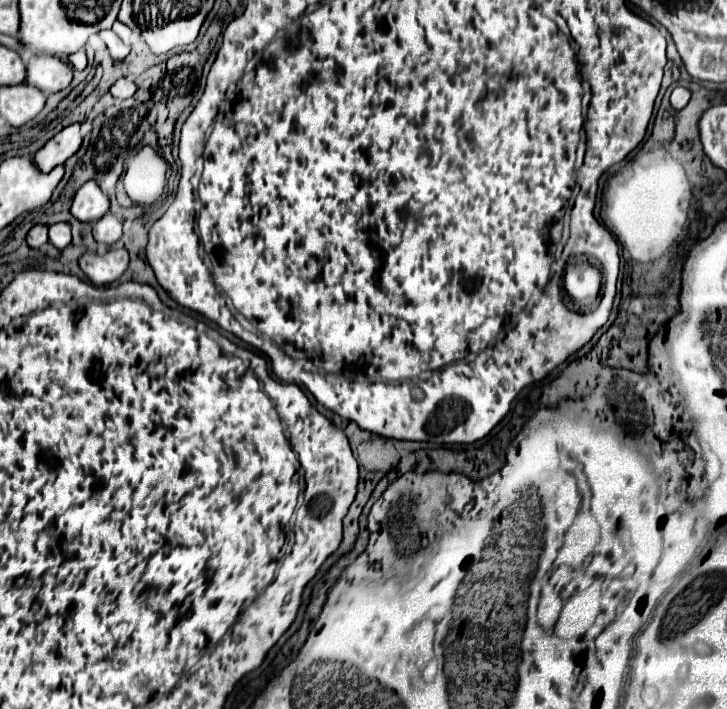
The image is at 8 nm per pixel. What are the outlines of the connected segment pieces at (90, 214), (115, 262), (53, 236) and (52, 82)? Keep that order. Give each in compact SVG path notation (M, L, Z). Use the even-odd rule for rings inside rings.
M88 181L76 191L70 213L82 223L96 221L108 213L108 205L110 205L108 197L102 193L102 189L96 185L96 181Z
M110 249L104 255L84 253L80 257L80 269L98 287L116 283L128 269L128 263L130 255L126 249Z
M56 223L50 227L48 231L48 237L50 237L50 243L56 247L56 249L64 249L72 243L72 237L70 237L70 225L68 223Z
M52 55L30 57L26 71L28 71L26 83L34 85L46 93L58 93L58 91L66 89L72 81L72 67Z

